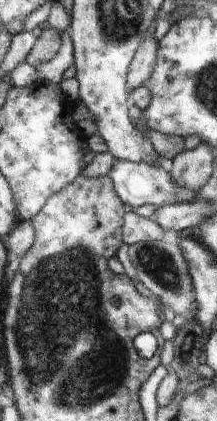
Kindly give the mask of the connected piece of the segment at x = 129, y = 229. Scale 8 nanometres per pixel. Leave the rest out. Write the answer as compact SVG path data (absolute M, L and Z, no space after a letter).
M125 212L122 217L123 243L132 245L138 241L164 241L166 231L153 219L140 217L132 212Z

